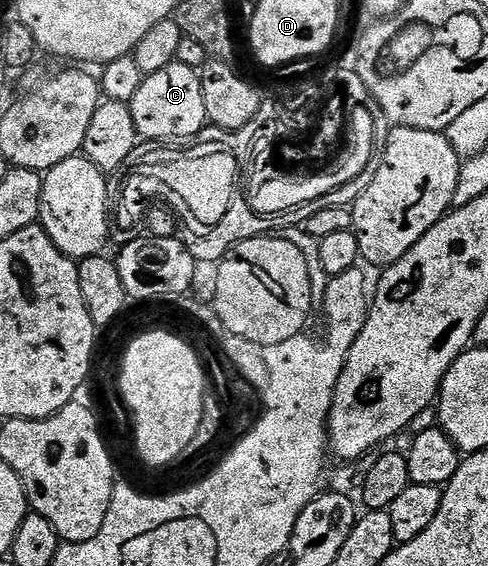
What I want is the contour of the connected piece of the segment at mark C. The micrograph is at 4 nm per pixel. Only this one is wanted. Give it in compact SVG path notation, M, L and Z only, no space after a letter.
M174 62L163 70L145 77L143 86L139 86L139 91L128 106L135 118L135 130L142 141L187 140L189 142L207 128L201 77L198 69L191 66Z

